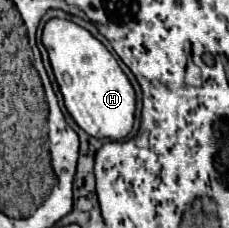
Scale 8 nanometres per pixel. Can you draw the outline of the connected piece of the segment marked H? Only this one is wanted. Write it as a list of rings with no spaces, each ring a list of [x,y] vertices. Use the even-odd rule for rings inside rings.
[[[50,19],[42,33],[54,77],[72,119],[96,139],[124,139],[134,125],[136,93],[114,55],[90,31],[68,19]]]

